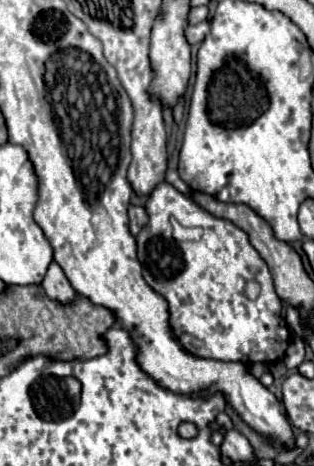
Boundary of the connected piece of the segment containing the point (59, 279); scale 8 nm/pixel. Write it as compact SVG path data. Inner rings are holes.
M50 262L48 270L44 274L42 286L46 290L46 296L52 298L52 300L58 300L58 302L70 302L76 296L76 292L70 286L66 274L62 272L62 268L56 262Z

